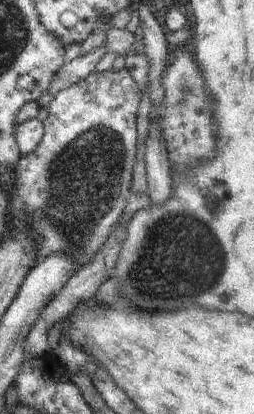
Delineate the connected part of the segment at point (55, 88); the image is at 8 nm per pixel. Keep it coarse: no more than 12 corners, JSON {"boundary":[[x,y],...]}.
{"boundary":[[105,48],[65,63],[53,77],[56,95],[91,73],[105,56]]}

